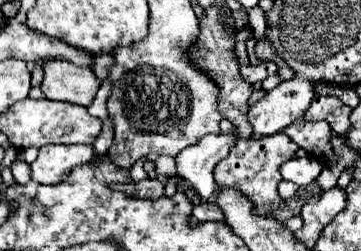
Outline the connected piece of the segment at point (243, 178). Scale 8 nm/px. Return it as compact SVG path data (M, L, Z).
M277 132L277 134L273 134L269 138L263 138L263 140L255 140L255 138L243 140L243 138L239 138L235 142L235 146L231 148L229 156L223 158L215 166L215 182L217 182L217 186L229 184L229 188L235 188L235 190L243 192L249 200L255 202L257 212L271 214L281 202L281 198L277 194L277 184L281 182L279 168L281 168L283 162L287 162L289 158L295 156L297 148L299 146L283 132Z

